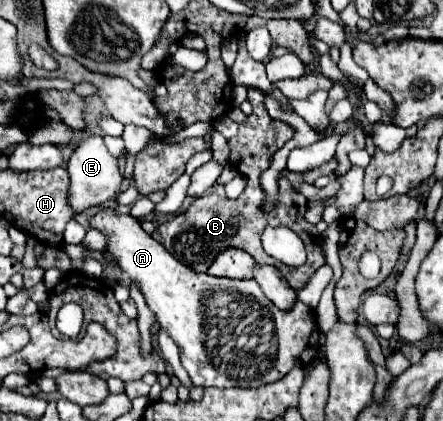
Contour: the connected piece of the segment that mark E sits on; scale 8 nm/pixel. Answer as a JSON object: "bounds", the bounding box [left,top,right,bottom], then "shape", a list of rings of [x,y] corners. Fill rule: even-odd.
{"bounds":[68,134,122,212],"shape":[[[94,134],[82,138],[74,146],[74,150],[68,158],[68,174],[70,174],[68,198],[70,198],[70,206],[74,206],[74,212],[82,212],[90,206],[100,206],[104,202],[110,202],[122,186],[122,174],[118,168],[118,158],[114,158],[108,152],[104,138],[94,136]]]}

